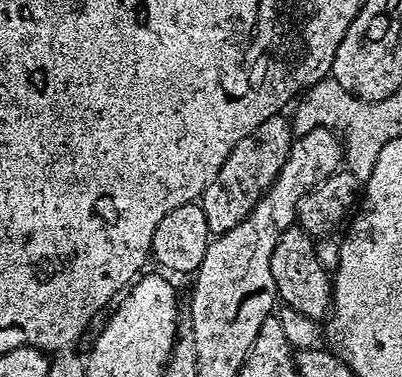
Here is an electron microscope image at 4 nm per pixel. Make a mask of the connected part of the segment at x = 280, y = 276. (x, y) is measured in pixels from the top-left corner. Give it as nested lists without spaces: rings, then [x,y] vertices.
[[[292,226],[277,238],[271,259],[273,282],[278,299],[286,307],[305,314],[310,320],[319,322],[330,313],[333,303],[333,276],[317,260],[315,240],[302,226]]]

